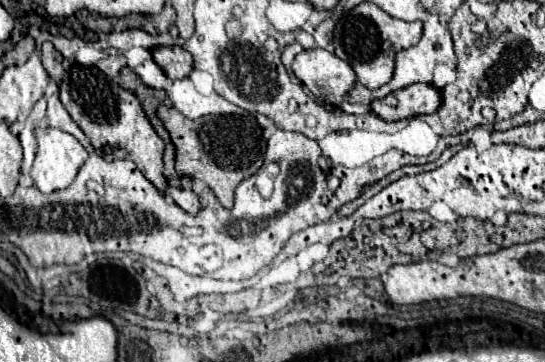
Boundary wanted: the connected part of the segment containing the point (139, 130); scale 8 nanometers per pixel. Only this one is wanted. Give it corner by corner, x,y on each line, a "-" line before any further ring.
76,66
76,80
60,80
60,100
72,120
82,128
82,132
90,138
96,152
112,162
120,158
132,160
140,172
162,192
170,194
172,200
184,208
190,214
196,214
200,210
200,200
192,190
174,188
166,182
162,174
162,154
164,154
164,142
154,132
150,120
146,118
140,100
130,92
120,88
118,84
110,82
104,72
100,72
96,66

